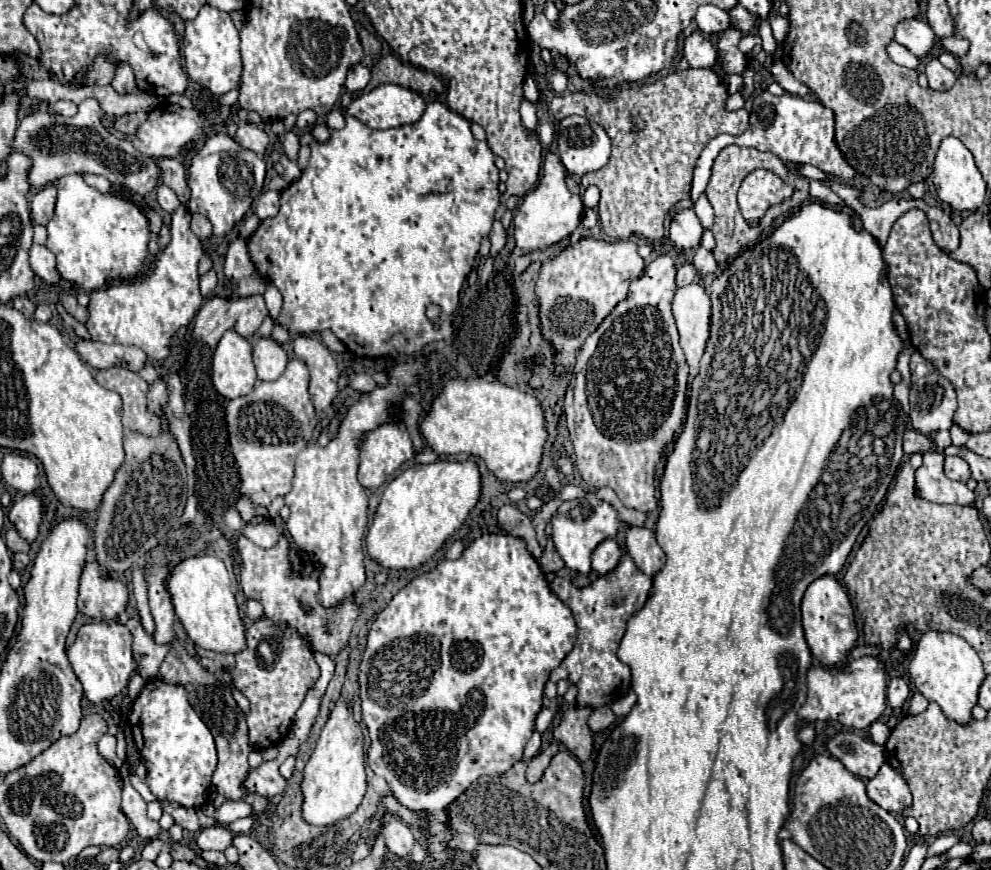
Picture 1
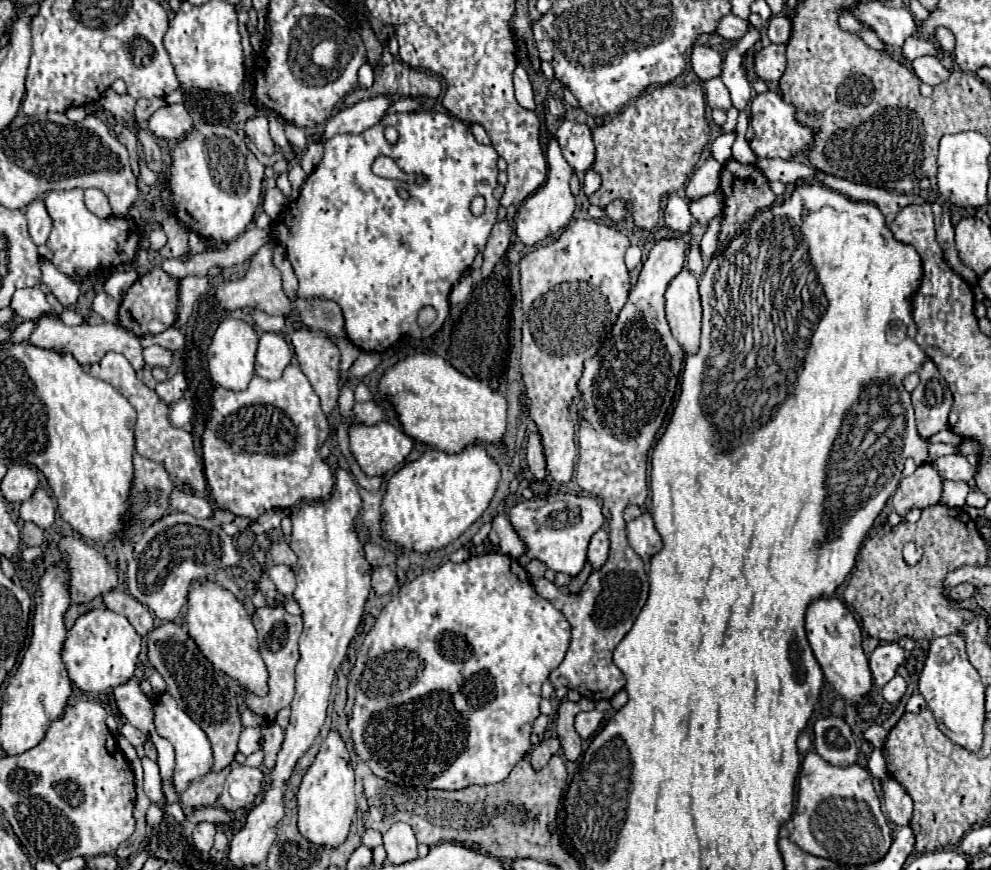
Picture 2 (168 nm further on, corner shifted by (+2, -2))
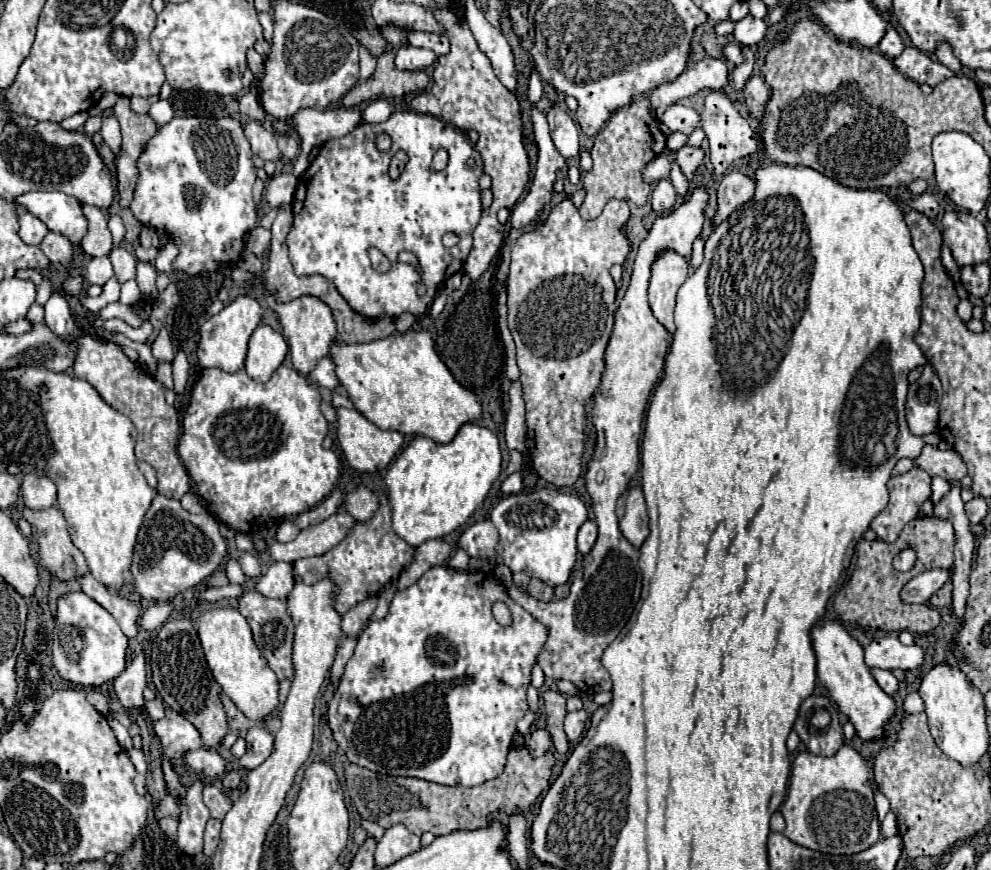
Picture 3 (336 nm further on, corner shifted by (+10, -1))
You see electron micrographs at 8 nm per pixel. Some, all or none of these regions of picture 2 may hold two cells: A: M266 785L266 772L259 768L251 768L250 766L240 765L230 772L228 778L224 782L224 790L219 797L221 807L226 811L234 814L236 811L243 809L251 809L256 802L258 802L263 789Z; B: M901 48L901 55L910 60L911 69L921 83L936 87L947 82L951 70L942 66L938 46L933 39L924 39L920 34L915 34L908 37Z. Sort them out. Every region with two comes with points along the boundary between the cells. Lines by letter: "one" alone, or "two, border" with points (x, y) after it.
A: one
B: two, border (938, 54), (920, 55), (912, 62)

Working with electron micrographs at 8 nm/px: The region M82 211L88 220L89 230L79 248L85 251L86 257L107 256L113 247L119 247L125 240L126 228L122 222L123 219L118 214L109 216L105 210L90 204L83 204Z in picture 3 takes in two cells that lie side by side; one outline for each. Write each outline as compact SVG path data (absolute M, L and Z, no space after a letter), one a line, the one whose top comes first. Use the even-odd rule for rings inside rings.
M83 204L82 211L89 223L89 230L79 248L85 251L86 257L108 255L113 248L112 229L107 225L105 210L90 204Z
M118 214L107 216L107 225L112 229L113 247L119 247L120 243L125 240L126 228L122 220Z

